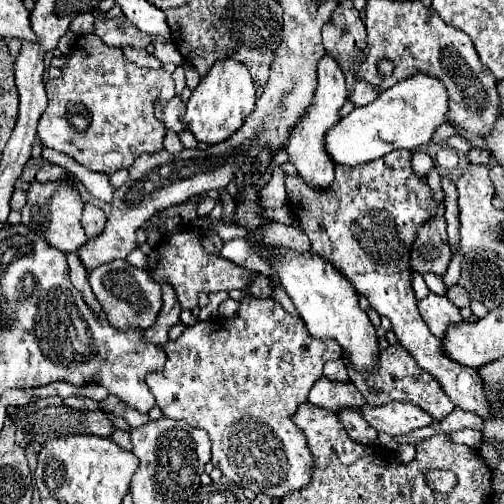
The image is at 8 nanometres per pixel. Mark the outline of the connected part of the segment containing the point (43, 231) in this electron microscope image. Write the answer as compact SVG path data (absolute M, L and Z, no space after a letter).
M46 182L46 184L30 184L26 206L22 208L22 224L42 236L50 246L62 250L62 252L76 252L82 244L86 244L86 234L80 224L84 202L80 200L78 190L74 184L58 184L58 182Z

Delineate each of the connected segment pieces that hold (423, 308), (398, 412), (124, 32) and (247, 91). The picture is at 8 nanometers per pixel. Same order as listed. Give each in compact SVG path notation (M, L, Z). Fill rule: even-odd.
M428 294L424 300L418 302L418 310L422 320L428 324L430 332L436 338L444 338L446 330L452 324L462 322L460 310L446 298L446 296L438 296L438 294Z
M394 402L378 408L364 406L362 416L366 416L366 422L378 432L386 432L390 436L408 434L416 428L434 424L434 418L430 414L422 412L422 408L410 402Z
M94 12L96 24L94 24L94 32L108 44L108 46L136 46L136 48L146 48L152 42L150 34L140 32L138 28L134 28L134 24L130 24L124 16L114 18L114 20L106 20L102 16L102 12Z
M218 60L218 64L210 68L210 72L200 80L198 88L192 92L184 120L198 142L218 144L242 128L244 118L254 110L254 104L256 90L248 68L236 60Z

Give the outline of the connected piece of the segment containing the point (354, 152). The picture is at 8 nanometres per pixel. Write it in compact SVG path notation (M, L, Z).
M412 76L382 92L372 104L354 108L324 134L324 150L334 164L360 166L392 150L416 150L430 142L436 126L446 122L446 88L432 76Z

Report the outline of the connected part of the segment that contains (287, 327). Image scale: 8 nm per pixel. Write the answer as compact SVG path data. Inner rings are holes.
M246 296L242 298L240 302L240 308L236 312L234 318L224 318L224 316L216 316L212 320L206 320L206 322L196 322L194 326L188 326L182 336L178 336L174 342L166 342L164 346L164 352L166 352L166 364L162 370L158 372L148 372L146 374L146 384L150 388L150 392L154 394L156 398L156 404L160 406L160 410L164 412L164 416L168 418L174 418L174 420L186 420L188 424L194 424L194 426L200 426L208 432L210 440L212 440L212 464L218 466L222 470L222 474L226 478L230 478L232 482L256 492L256 494L266 494L270 498L284 498L286 494L290 492L296 492L296 490L302 490L304 486L310 484L312 480L312 468L314 468L314 456L308 448L308 440L304 436L304 432L292 422L292 414L298 410L300 404L304 404L308 400L308 392L310 388L314 386L314 382L318 378L322 378L322 366L328 362L328 360L338 360L342 356L338 344L334 344L334 340L314 340L310 336L310 332L306 332L306 326L302 324L300 318L288 314L280 302L272 300L272 298L266 298L266 300L260 300L260 298L252 298L252 296Z

